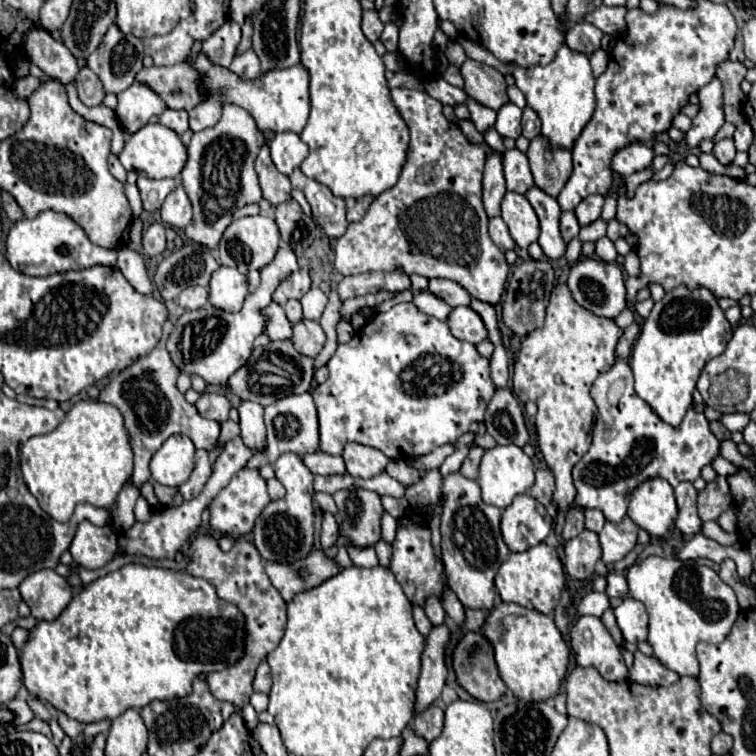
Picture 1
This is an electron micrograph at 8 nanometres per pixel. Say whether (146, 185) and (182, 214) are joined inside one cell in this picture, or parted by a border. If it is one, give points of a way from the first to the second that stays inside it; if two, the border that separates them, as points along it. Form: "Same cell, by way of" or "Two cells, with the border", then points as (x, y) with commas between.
Two cells, with the border (158, 214), (159, 209), (162, 207), (162, 204), (164, 204), (164, 200), (166, 200), (166, 198), (174, 190), (176, 190), (178, 186), (181, 185)

